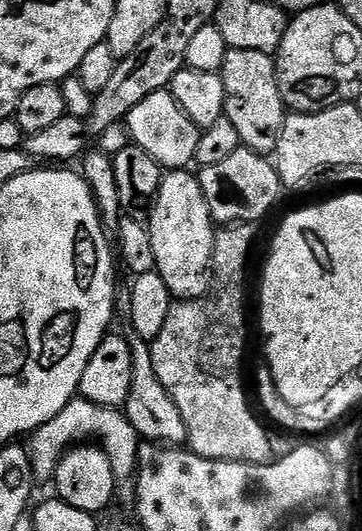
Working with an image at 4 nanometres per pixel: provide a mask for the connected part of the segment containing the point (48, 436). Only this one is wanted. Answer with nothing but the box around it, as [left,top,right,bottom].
[26,398,142,482]

